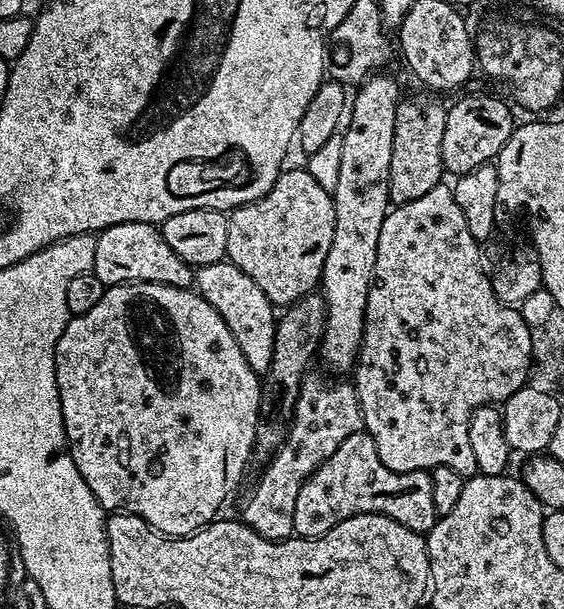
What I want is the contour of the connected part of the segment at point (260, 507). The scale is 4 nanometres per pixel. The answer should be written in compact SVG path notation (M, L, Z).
M310 375L302 382L294 420L289 422L286 439L265 462L266 470L259 475L240 514L248 528L273 541L285 541L295 536L296 495L300 495L300 487L304 487L306 480L326 462L336 447L340 447L340 443L344 443L344 439L348 439L348 435L363 432L357 389L349 380L334 380L338 381Z

